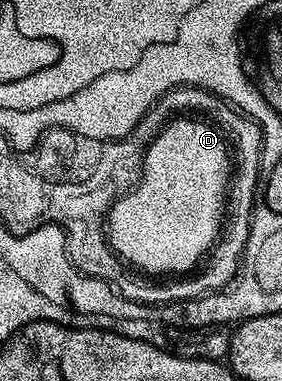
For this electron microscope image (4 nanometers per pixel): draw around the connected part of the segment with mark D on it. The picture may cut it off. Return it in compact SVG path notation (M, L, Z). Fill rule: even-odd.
M191 104L175 108L173 116L167 116L167 120L175 120L175 122L167 122L169 130L156 131L153 136L154 140L146 148L144 145L143 155L137 164L137 176L133 182L127 184L127 188L123 188L123 196L115 192L110 208L95 211L95 222L99 222L101 248L109 256L109 260L105 260L105 273L101 275L101 279L112 284L122 296L129 300L137 300L141 304L170 304L173 301L171 292L175 290L175 286L202 280L207 275L207 268L205 268L207 253L211 250L211 246L225 246L229 226L233 224L233 218L237 214L235 208L241 210L241 206L237 206L237 198L235 198L237 186L239 186L239 174L241 174L241 150L239 150L237 134L231 130L231 124L223 124L223 120L215 112L203 110L203 108L191 106Z

